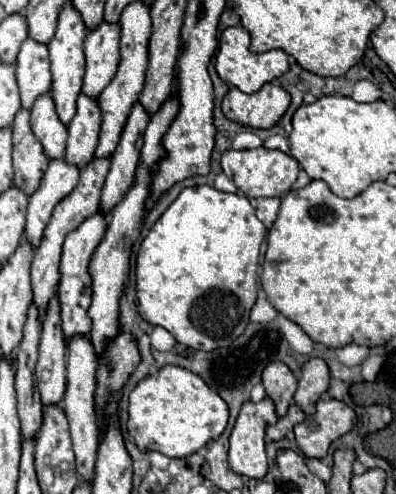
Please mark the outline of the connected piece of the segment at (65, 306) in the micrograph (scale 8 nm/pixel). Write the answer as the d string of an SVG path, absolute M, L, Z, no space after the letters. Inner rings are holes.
M97 211L95 215L87 217L75 231L71 231L65 237L63 243L63 255L61 255L61 281L59 281L59 301L61 301L61 319L63 319L63 331L65 337L73 337L83 333L89 337L91 333L91 319L87 315L87 309L91 305L91 279L89 279L89 259L97 247L97 243L103 239L107 229L107 217L103 211Z

